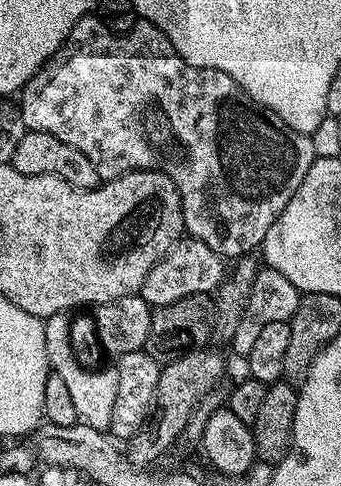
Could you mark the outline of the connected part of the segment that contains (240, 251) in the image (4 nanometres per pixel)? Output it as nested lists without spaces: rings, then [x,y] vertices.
[[[86,16],[75,24],[68,41],[69,43],[62,45],[61,49],[40,70],[37,70],[35,76],[31,76],[31,80],[19,91],[19,105],[26,130],[38,130],[47,132],[51,136],[59,136],[63,144],[71,144],[71,148],[79,148],[79,152],[83,152],[83,156],[87,156],[87,160],[95,164],[95,172],[99,172],[102,180],[117,178],[121,174],[128,174],[130,170],[158,170],[171,176],[175,188],[179,188],[181,211],[188,237],[197,238],[203,244],[207,244],[207,248],[211,248],[225,260],[236,260],[242,256],[252,255],[267,236],[267,228],[271,228],[279,212],[287,208],[287,200],[295,196],[295,188],[303,184],[303,176],[307,176],[307,168],[311,168],[315,157],[314,139],[303,132],[295,132],[295,128],[291,128],[291,124],[287,124],[283,116],[259,104],[231,76],[218,70],[204,70],[187,64],[187,60],[179,56],[171,40],[167,40],[165,33],[147,21],[139,20],[127,33],[115,34],[105,27],[100,17]]]

